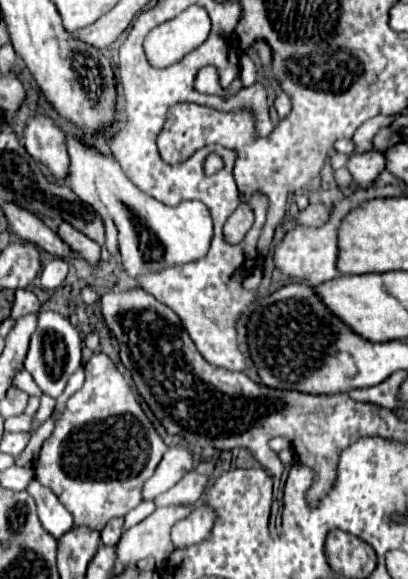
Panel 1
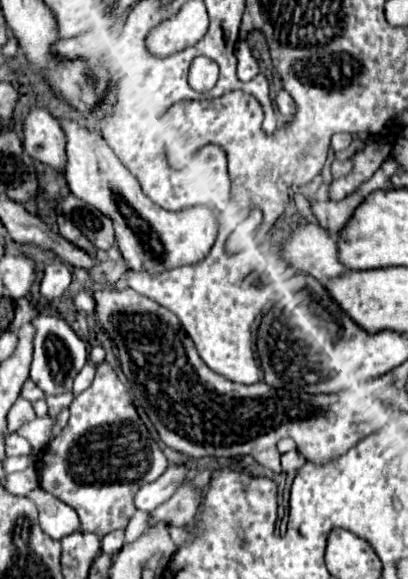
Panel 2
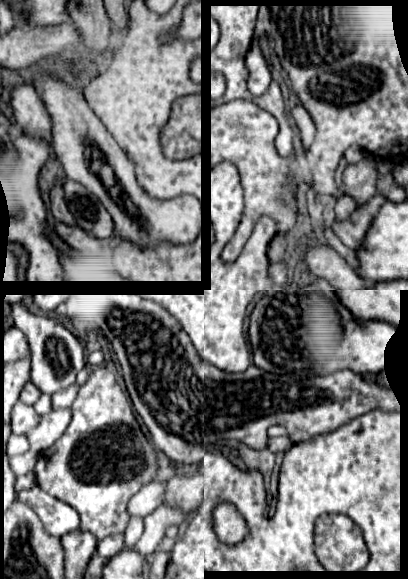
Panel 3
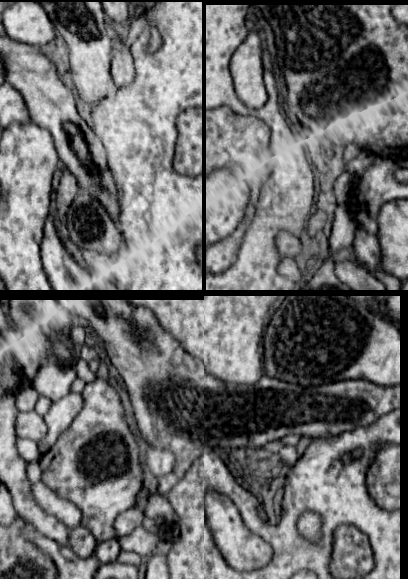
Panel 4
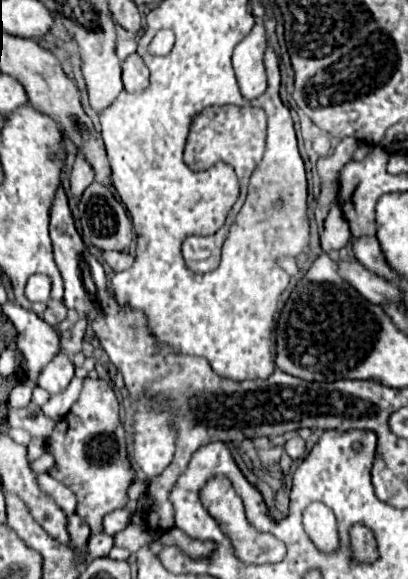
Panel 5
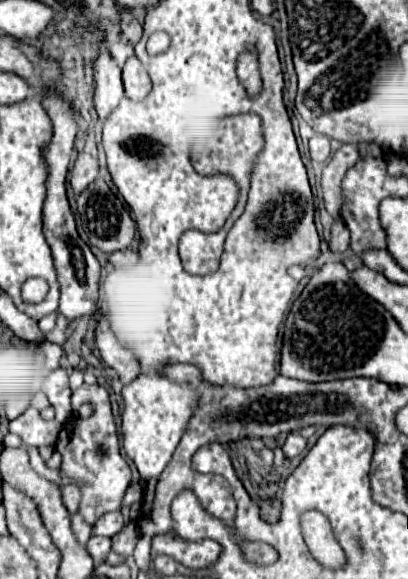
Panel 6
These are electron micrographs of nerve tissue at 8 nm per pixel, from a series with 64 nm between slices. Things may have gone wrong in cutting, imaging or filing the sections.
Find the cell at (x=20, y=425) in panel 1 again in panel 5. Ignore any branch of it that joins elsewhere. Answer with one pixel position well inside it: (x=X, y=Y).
(x=59, y=407)

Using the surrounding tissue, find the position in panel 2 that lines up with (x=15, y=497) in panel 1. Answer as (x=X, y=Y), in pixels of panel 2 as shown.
(x=19, y=502)

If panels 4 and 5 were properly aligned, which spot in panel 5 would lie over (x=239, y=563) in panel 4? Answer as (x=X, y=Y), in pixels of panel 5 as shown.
(x=247, y=557)

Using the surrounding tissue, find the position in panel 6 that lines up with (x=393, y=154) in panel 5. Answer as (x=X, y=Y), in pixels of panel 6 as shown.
(x=391, y=159)

